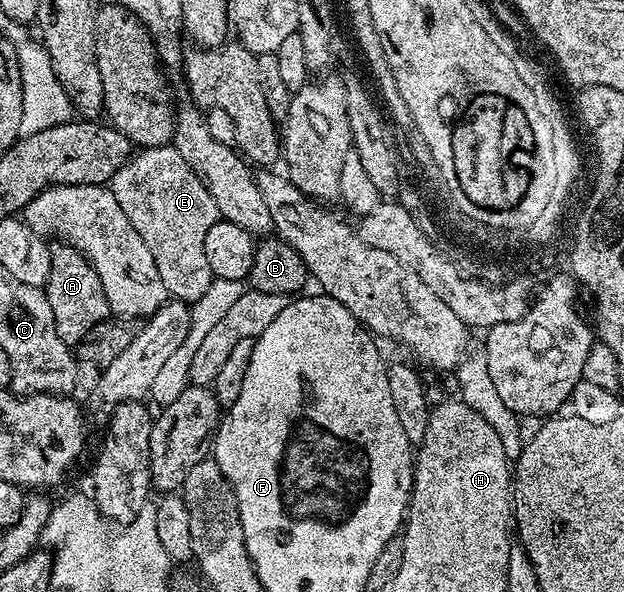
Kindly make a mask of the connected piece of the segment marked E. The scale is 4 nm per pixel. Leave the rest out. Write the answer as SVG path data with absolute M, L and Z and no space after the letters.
M173 144L142 147L111 177L109 188L130 224L148 245L149 252L153 253L154 264L168 295L176 301L188 304L199 300L214 279L212 269L206 261L205 237L213 224L220 221L220 216L213 196L210 196L200 178L189 168L185 158L177 152Z

